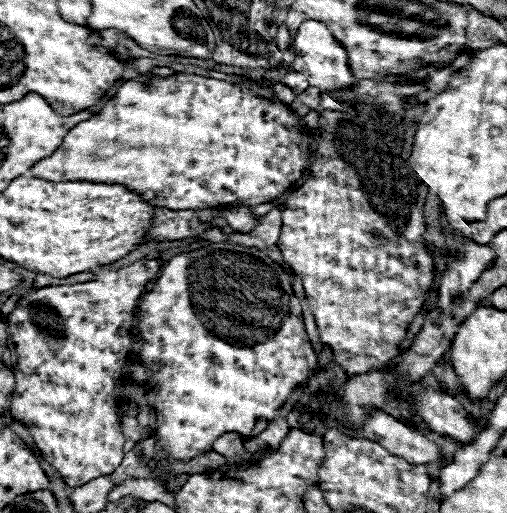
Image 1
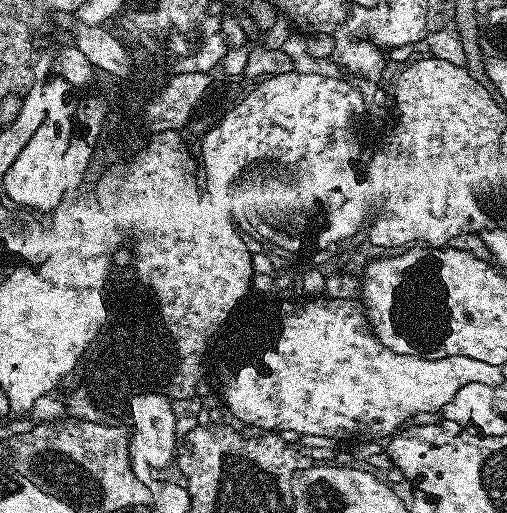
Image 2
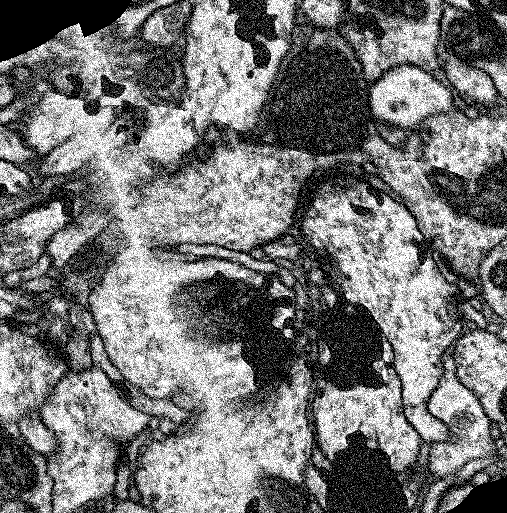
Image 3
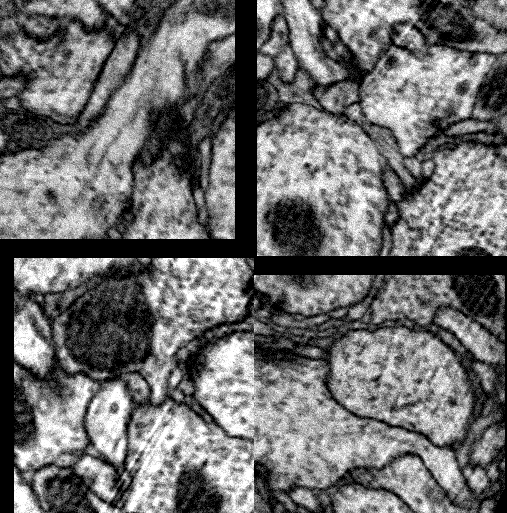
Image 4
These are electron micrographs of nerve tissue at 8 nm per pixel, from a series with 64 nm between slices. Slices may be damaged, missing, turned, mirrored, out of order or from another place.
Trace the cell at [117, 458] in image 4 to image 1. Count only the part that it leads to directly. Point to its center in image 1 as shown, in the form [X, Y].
[320, 63]

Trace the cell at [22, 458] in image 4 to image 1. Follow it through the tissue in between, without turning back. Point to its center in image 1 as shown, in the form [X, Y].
[401, 37]

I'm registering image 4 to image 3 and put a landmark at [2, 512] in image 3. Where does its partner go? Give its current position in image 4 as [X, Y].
[482, 1]

